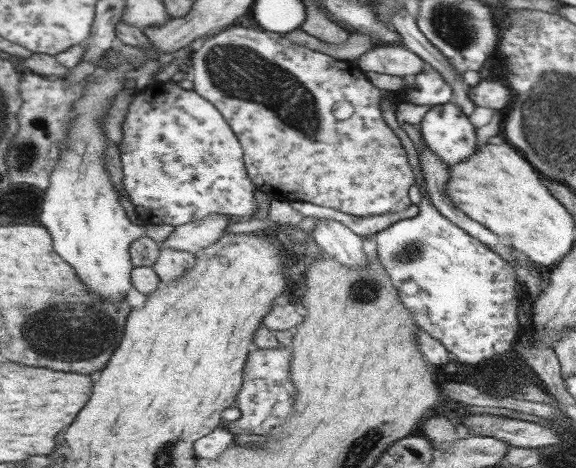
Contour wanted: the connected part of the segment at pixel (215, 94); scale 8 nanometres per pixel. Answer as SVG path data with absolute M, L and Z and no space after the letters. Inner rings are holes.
M236 25L210 35L202 42L198 50L194 49L189 58L192 90L215 104L216 111L219 111L220 115L223 115L223 119L230 124L232 131L235 131L237 139L240 140L245 151L247 175L252 179L251 182L255 183L256 187L271 199L284 202L305 201L312 203L312 205L327 207L356 217L402 213L410 205L408 187L414 183L414 175L412 175L412 169L408 167L408 159L406 159L404 149L398 143L398 137L388 129L388 126L380 117L380 91L374 85L370 85L358 69L352 71L352 67L350 67L350 73L348 73L346 60L336 61L336 59L328 57L324 53L310 51L308 47L300 47L300 45L290 43L286 39L270 39L262 31L236 27ZM334 113L342 113L342 115L350 113L350 115L346 119L336 119Z

